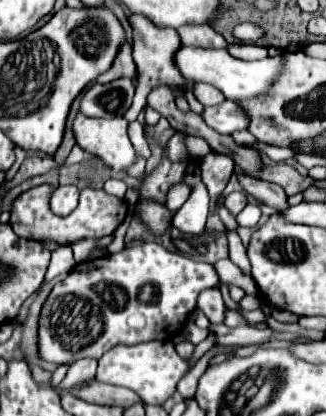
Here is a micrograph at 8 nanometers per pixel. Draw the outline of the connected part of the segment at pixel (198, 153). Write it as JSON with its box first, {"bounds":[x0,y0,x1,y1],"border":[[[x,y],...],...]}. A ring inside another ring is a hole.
{"bounds":[183,132,211,161],"border":[[[185,132],[183,133],[186,135],[183,143],[185,143],[187,153],[191,155],[193,161],[201,161],[207,153],[211,153],[211,147],[209,147],[209,143],[207,143],[205,139],[201,139],[201,137],[193,137]]]}

